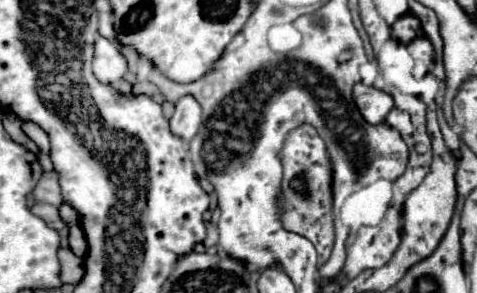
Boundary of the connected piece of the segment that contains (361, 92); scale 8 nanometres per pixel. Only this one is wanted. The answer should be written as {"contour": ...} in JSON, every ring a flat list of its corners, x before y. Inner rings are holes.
{"contour":[[356,83,354,85,354,101,358,105,358,111,362,113,362,117,370,123,370,125,378,125,384,123,386,115,390,113,394,101,388,93,374,89,374,87,366,87,364,83]]}

